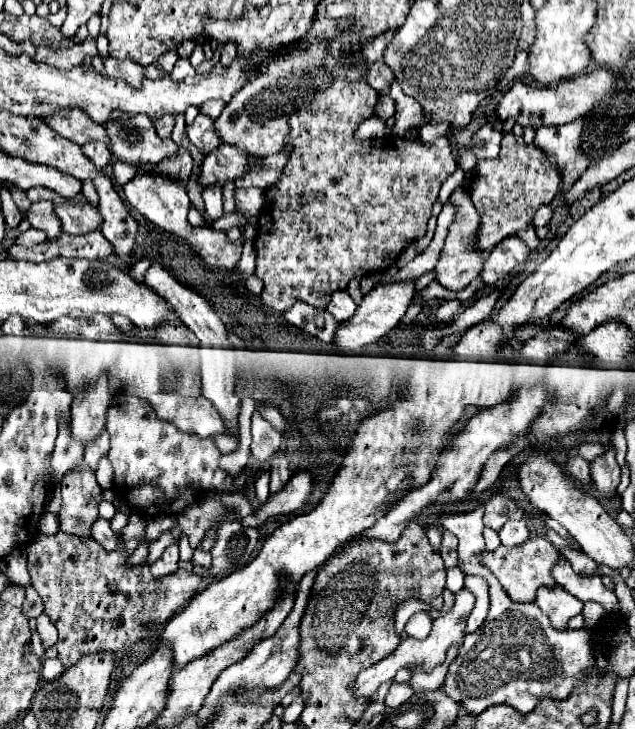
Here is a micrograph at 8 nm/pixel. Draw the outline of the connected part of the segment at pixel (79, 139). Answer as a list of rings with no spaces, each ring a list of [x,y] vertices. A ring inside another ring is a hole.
[[[70,110],[70,114],[54,114],[54,118],[40,118],[46,120],[52,130],[56,130],[62,138],[68,138],[76,144],[86,144],[90,140],[100,140],[108,144],[106,130],[96,122],[90,122],[82,110]]]

